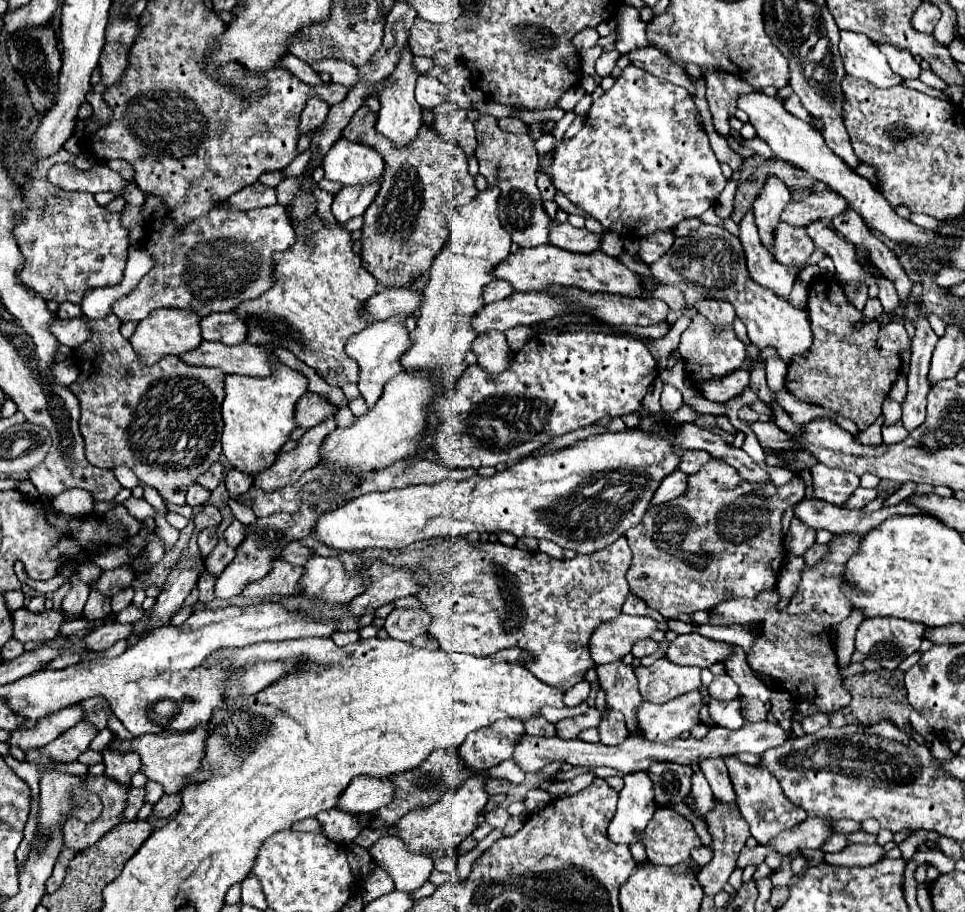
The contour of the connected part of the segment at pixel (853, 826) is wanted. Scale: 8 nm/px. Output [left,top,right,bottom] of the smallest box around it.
[831,820,859,834]

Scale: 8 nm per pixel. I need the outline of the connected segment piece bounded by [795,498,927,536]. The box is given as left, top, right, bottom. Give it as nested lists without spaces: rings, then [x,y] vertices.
[[[811,498],[795,504],[795,516],[803,524],[815,530],[823,528],[833,534],[851,532],[857,536],[865,536],[869,530],[877,528],[891,516],[913,516],[913,514],[927,514],[927,512],[919,510],[915,504],[909,502],[901,502],[897,506],[883,506],[881,510],[871,514],[865,514],[863,510],[831,506],[829,502],[823,502],[819,498]]]

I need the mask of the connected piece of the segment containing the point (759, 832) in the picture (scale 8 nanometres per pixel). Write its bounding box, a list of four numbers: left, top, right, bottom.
[725,756,807,844]

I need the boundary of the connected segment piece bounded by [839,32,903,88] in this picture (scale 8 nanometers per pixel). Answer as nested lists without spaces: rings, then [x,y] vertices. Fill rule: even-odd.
[[[841,32],[839,52],[845,64],[845,72],[854,78],[867,80],[879,88],[903,84],[903,78],[893,74],[887,58],[883,58],[877,44],[871,42],[865,34]]]

